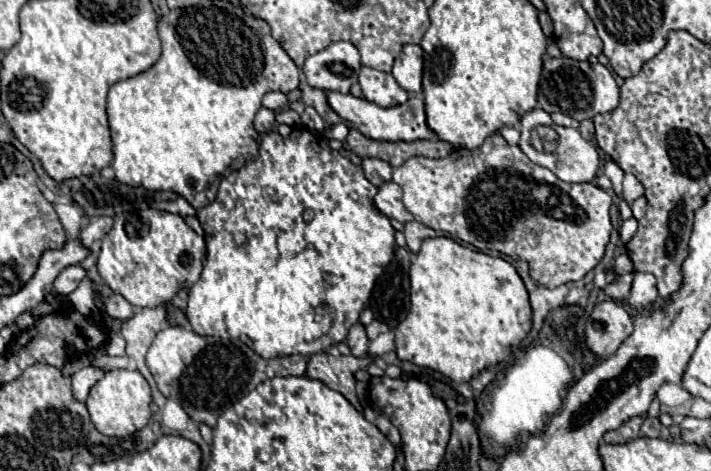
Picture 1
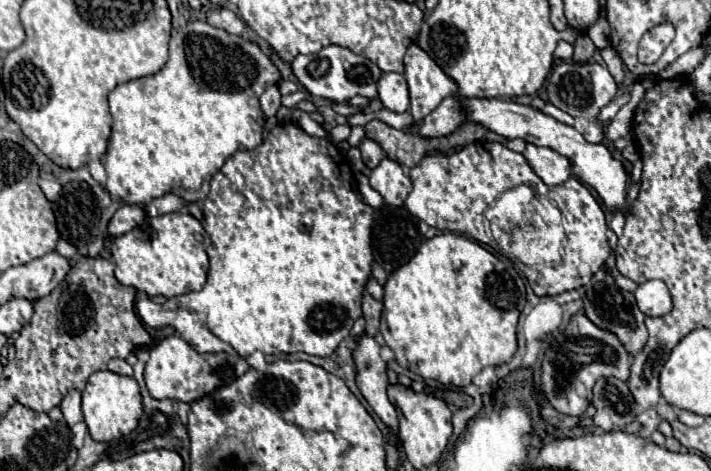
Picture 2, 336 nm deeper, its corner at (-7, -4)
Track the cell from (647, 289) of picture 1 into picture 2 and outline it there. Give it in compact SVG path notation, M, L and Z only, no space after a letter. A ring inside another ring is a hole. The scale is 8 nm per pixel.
M647 281L637 287L635 299L639 309L649 317L661 317L667 315L673 307L671 293L663 281Z

